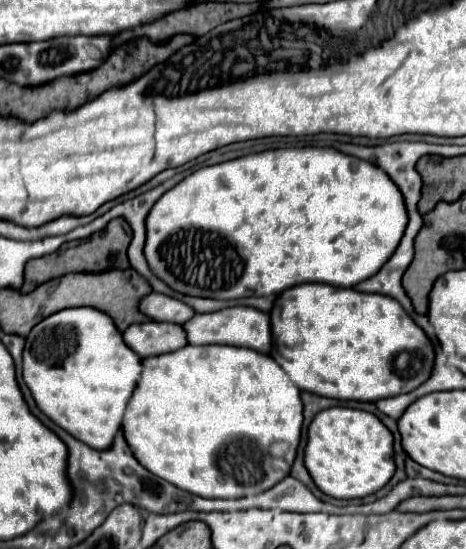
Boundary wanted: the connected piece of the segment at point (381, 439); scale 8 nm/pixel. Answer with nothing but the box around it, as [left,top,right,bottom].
[303,407,395,499]

